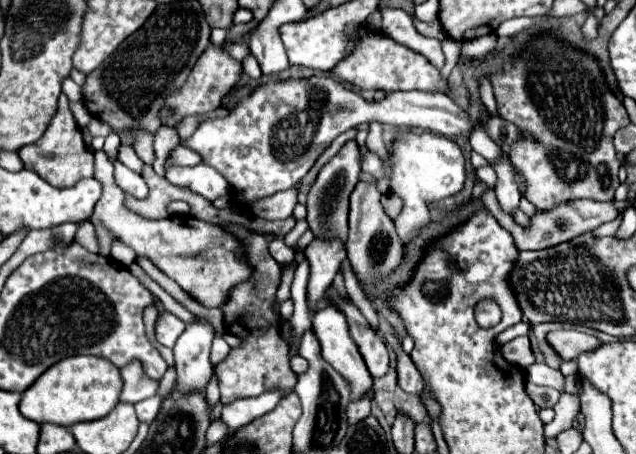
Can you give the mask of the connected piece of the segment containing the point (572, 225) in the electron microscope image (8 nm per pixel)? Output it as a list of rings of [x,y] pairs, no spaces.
[[[575,199],[575,201],[567,201],[567,203],[559,203],[555,205],[555,209],[547,209],[547,211],[541,211],[537,209],[531,217],[529,217],[529,225],[527,227],[521,227],[519,223],[513,221],[513,217],[507,217],[507,213],[503,213],[503,209],[497,209],[491,211],[495,215],[495,219],[499,221],[501,227],[505,227],[511,237],[515,239],[515,247],[517,249],[529,249],[529,251],[535,251],[535,249],[547,249],[547,247],[553,247],[553,245],[559,245],[563,241],[569,241],[577,235],[583,235],[587,231],[593,231],[597,229],[599,225],[607,223],[607,221],[613,221],[617,217],[617,207],[613,205],[613,201],[609,203],[599,203],[599,201],[589,201],[589,199]]]

